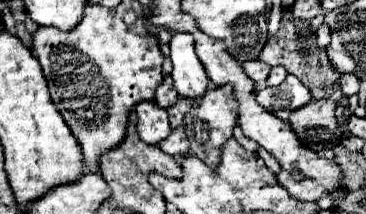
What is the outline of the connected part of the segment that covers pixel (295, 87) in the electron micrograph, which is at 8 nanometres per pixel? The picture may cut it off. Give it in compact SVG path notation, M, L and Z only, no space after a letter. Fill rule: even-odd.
M291 74L279 86L269 86L269 88L257 90L255 98L261 106L271 110L281 120L287 120L293 110L297 110L313 100L309 88L303 86L303 82ZM271 106L279 106L279 108L271 108Z

